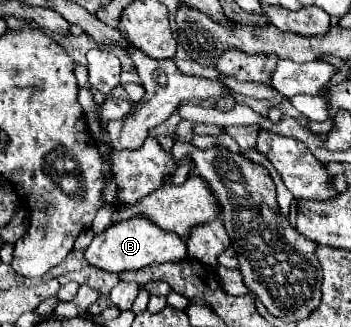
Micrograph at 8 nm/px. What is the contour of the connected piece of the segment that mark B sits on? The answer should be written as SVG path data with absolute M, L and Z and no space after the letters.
M135 216L133 220L121 220L111 224L105 232L97 234L89 248L85 250L85 258L91 266L107 270L107 272L123 272L123 270L141 270L151 264L161 262L179 262L187 258L187 244L177 234L155 226L149 218Z

